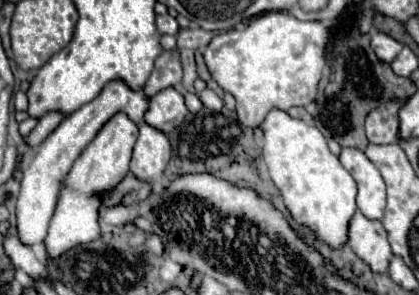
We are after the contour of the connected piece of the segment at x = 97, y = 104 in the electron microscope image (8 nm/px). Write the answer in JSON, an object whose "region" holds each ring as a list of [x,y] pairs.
{"region":[[[111,81],[105,85],[105,89],[87,105],[77,109],[75,113],[67,115],[59,127],[35,149],[35,153],[25,161],[23,165],[23,177],[21,177],[21,193],[17,199],[17,233],[19,241],[23,245],[35,245],[43,243],[47,237],[49,221],[55,213],[57,195],[61,191],[63,179],[67,177],[71,165],[81,155],[81,151],[89,145],[89,141],[99,133],[99,129],[115,115],[125,113],[131,121],[139,123],[145,115],[149,99],[143,95],[143,91],[131,91],[123,81]]]}

